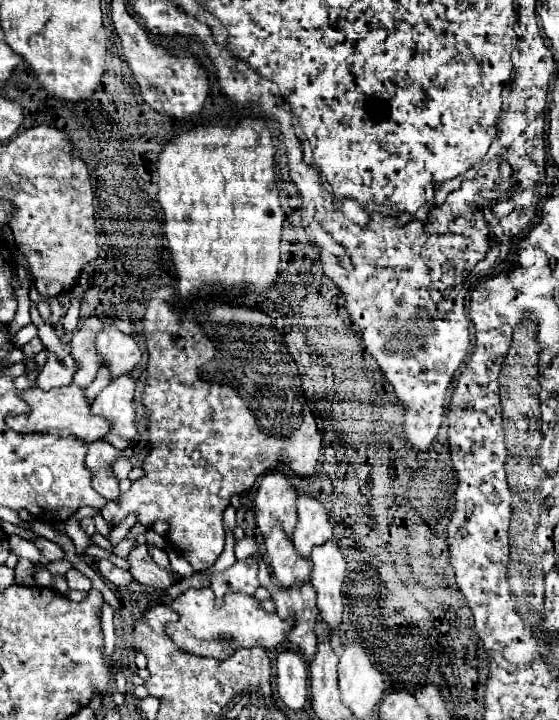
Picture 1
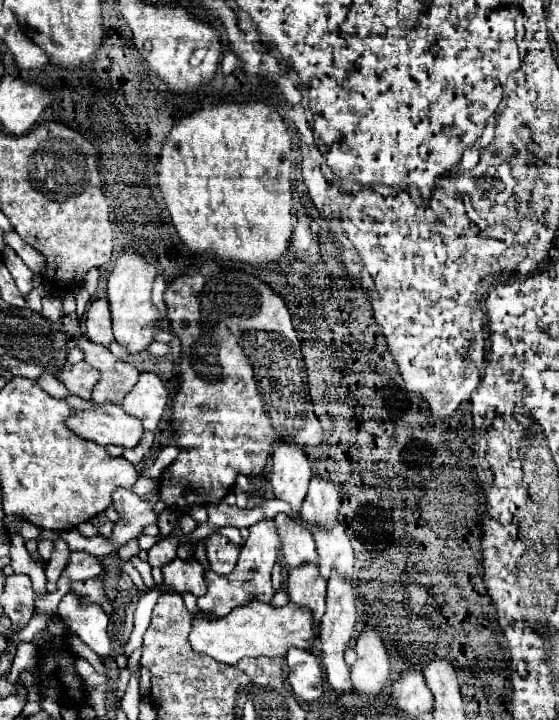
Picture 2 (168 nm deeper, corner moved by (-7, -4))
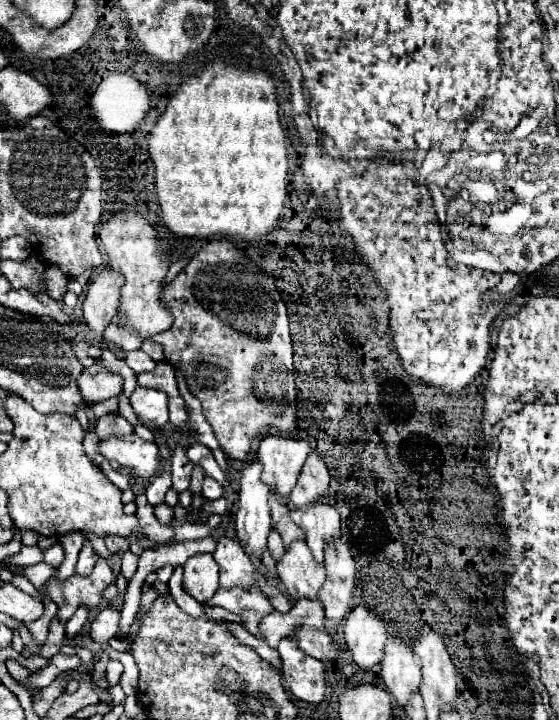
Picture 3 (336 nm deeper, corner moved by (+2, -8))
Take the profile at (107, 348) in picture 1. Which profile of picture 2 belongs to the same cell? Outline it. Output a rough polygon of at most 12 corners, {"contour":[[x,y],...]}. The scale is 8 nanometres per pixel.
{"contour":[[124,252],[108,278],[114,338],[140,354],[156,334],[156,266]]}

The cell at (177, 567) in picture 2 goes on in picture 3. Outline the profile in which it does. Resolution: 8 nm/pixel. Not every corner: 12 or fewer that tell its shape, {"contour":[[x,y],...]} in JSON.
{"contour":[[195,554],[183,566],[185,592],[207,602],[219,588],[211,554]]}

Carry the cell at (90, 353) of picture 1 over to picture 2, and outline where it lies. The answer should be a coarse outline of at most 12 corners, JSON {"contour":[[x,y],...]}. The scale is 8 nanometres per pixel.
{"contour":[[104,294],[86,312],[88,340],[108,348],[114,340]]}

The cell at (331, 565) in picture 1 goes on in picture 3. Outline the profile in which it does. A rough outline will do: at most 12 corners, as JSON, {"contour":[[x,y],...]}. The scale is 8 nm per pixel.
{"contour":[[323,502],[293,510],[317,562],[341,530],[339,512]]}

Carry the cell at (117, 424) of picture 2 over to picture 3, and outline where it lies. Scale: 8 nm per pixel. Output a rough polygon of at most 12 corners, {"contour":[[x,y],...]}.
{"contour":[[137,434],[99,446],[131,474],[149,480],[159,470],[157,444]]}

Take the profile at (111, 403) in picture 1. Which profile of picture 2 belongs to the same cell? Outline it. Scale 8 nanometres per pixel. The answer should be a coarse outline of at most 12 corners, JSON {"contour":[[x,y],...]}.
{"contour":[[142,372],[122,408],[154,432],[168,402],[168,388]]}

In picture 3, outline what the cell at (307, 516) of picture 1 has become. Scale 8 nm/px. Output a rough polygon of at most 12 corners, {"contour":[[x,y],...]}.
{"contour":[[309,452],[289,504],[301,510],[325,496],[331,476]]}

